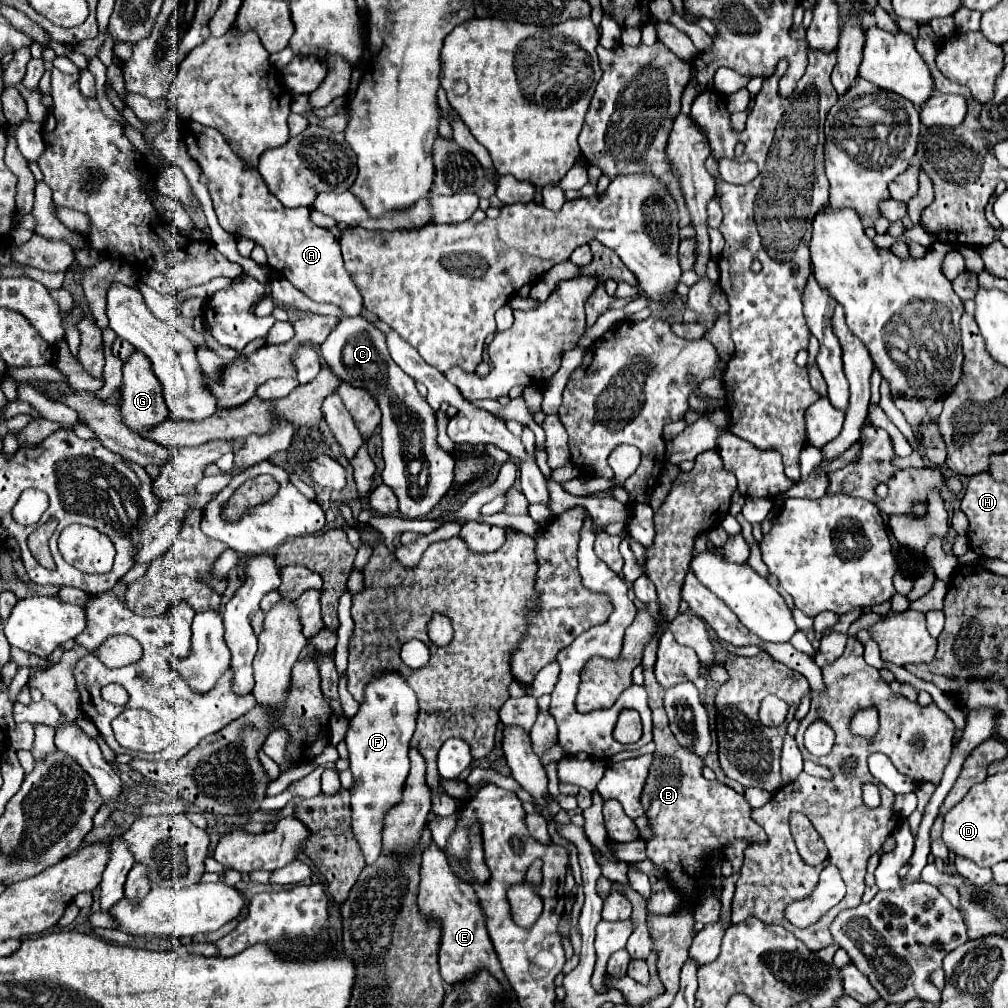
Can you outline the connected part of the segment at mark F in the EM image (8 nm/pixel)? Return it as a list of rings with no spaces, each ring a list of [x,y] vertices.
[[[375,672],[363,692],[359,712],[349,720],[345,744],[349,748],[351,772],[355,778],[351,786],[353,834],[367,864],[373,864],[381,852],[383,814],[401,800],[403,782],[409,772],[409,740],[415,732],[417,714],[417,696],[407,680],[403,680],[399,672]]]

